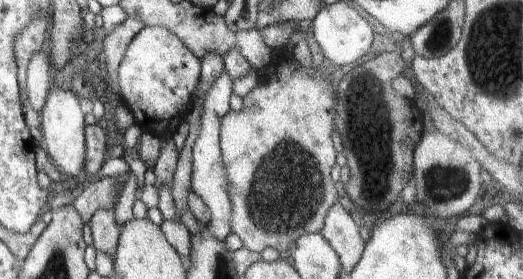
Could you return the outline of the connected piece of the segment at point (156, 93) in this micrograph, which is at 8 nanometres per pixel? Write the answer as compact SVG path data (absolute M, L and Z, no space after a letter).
M144 27L133 37L119 64L120 96L143 132L172 136L192 109L190 105L200 71L201 61L177 35L165 27Z

